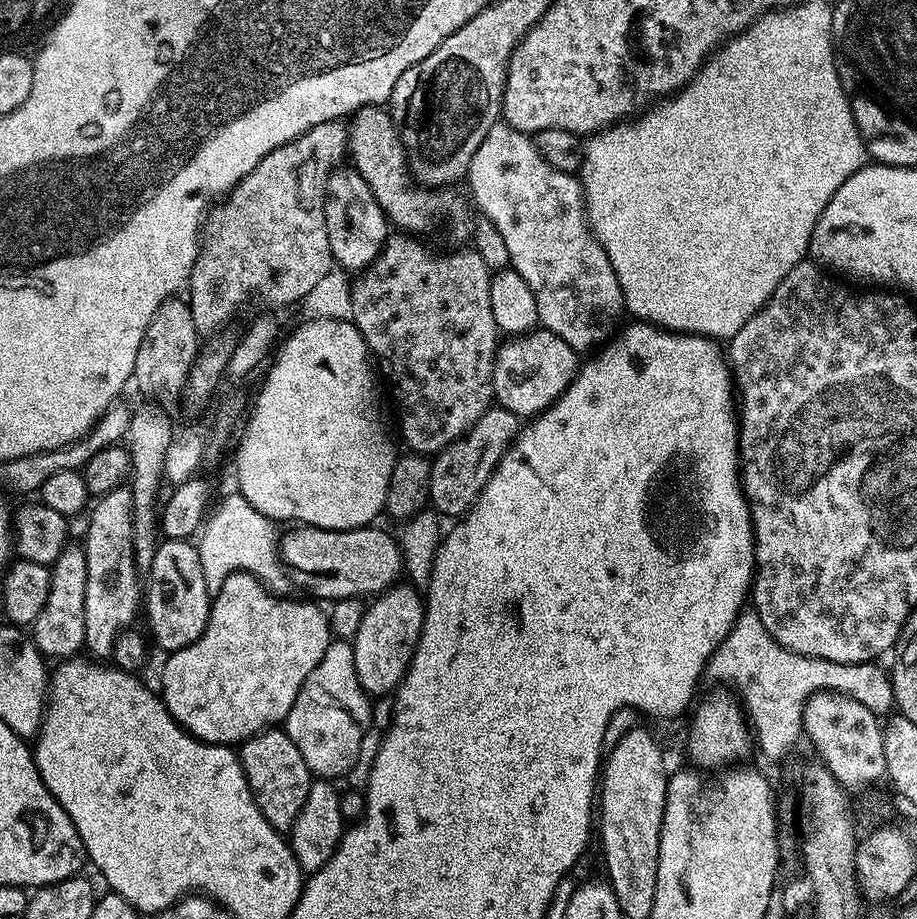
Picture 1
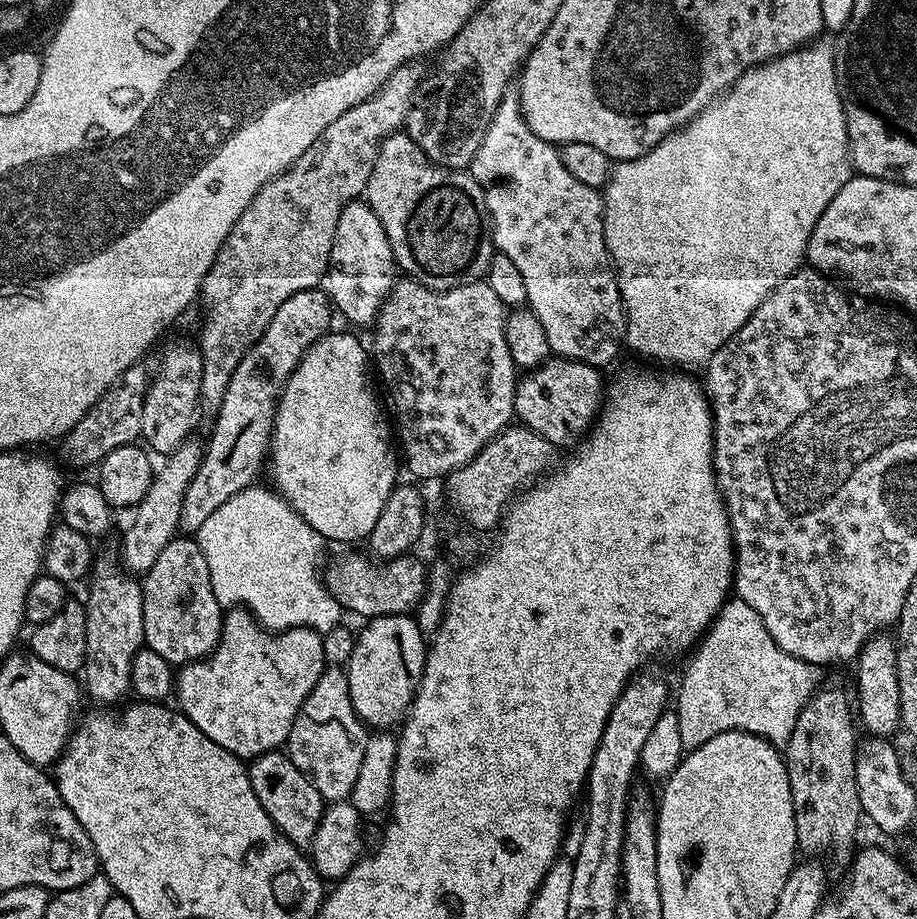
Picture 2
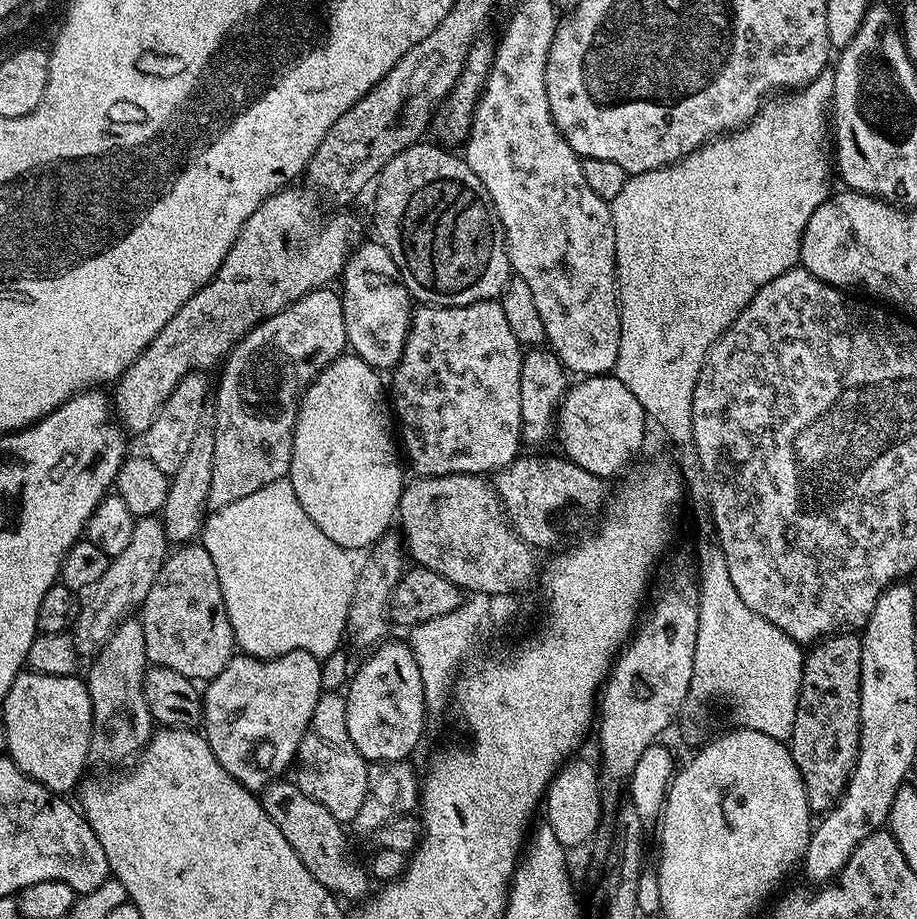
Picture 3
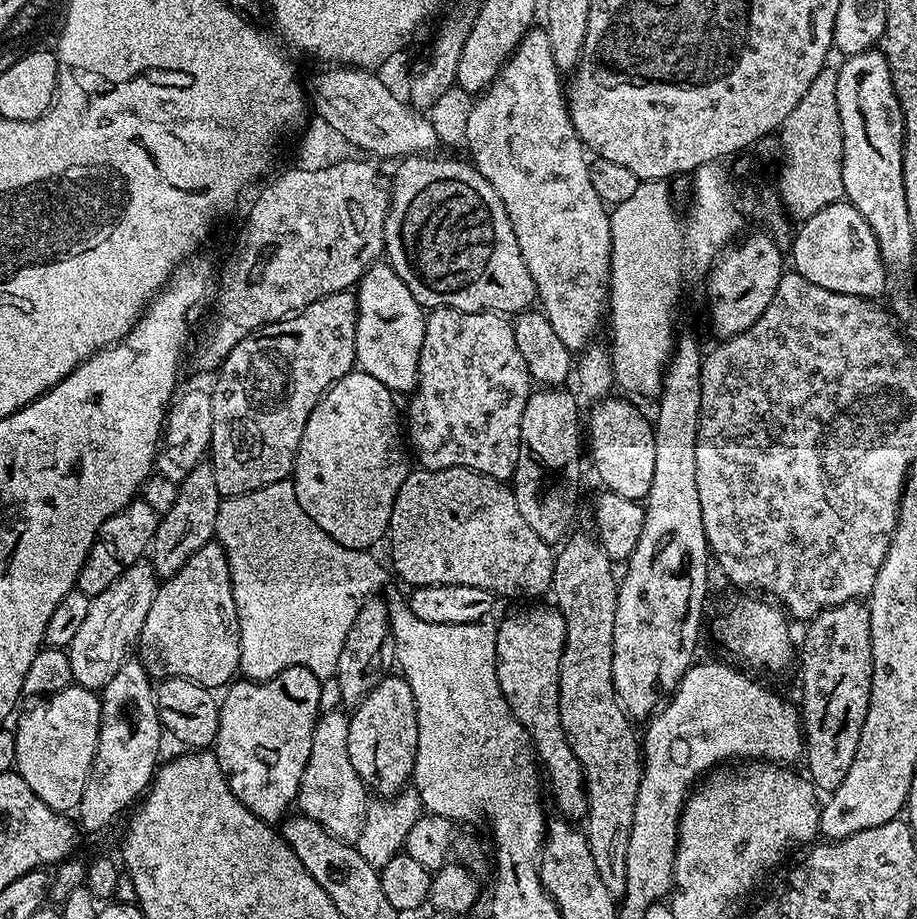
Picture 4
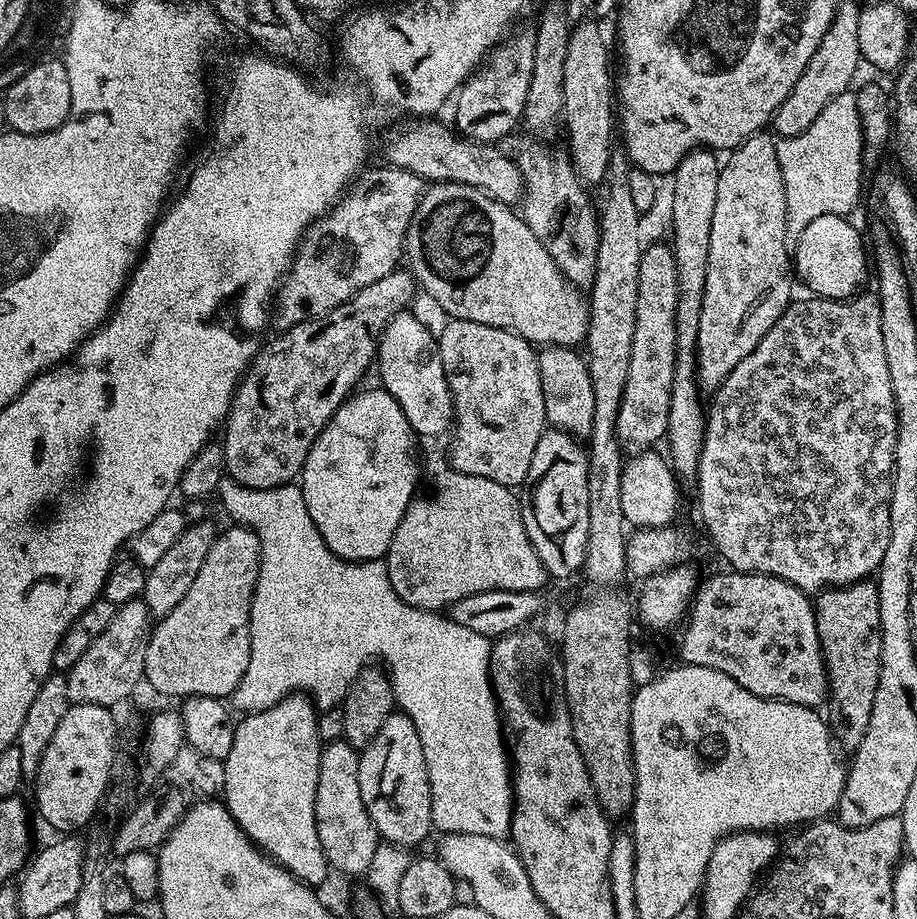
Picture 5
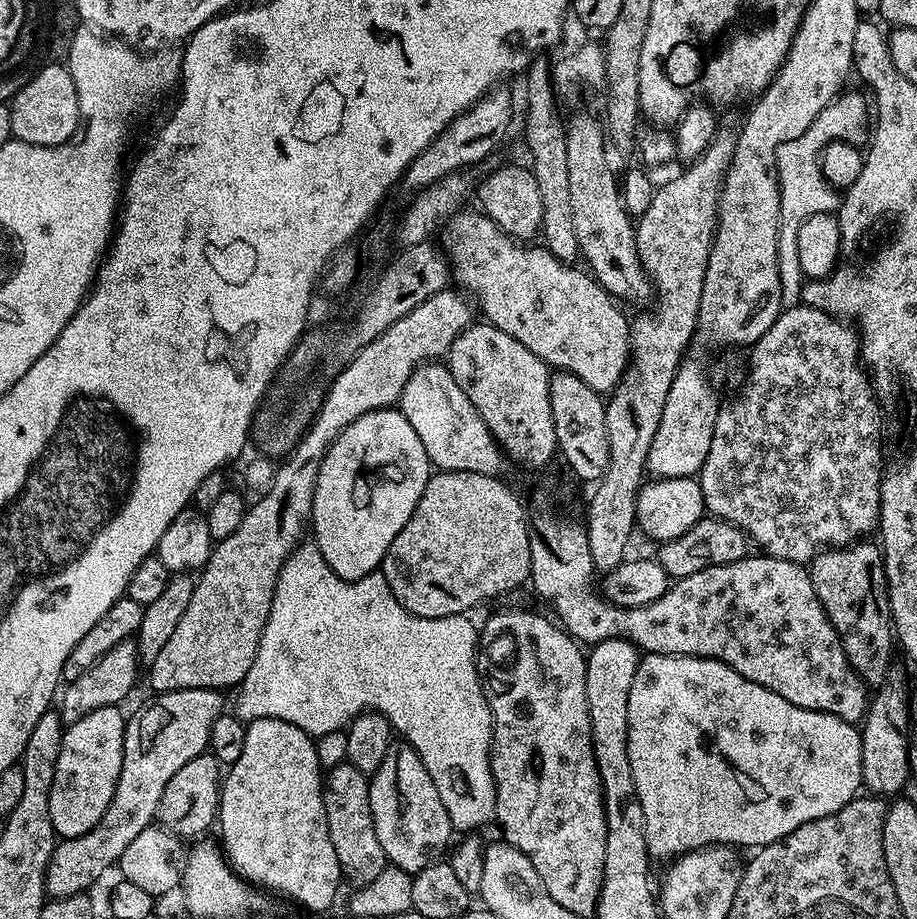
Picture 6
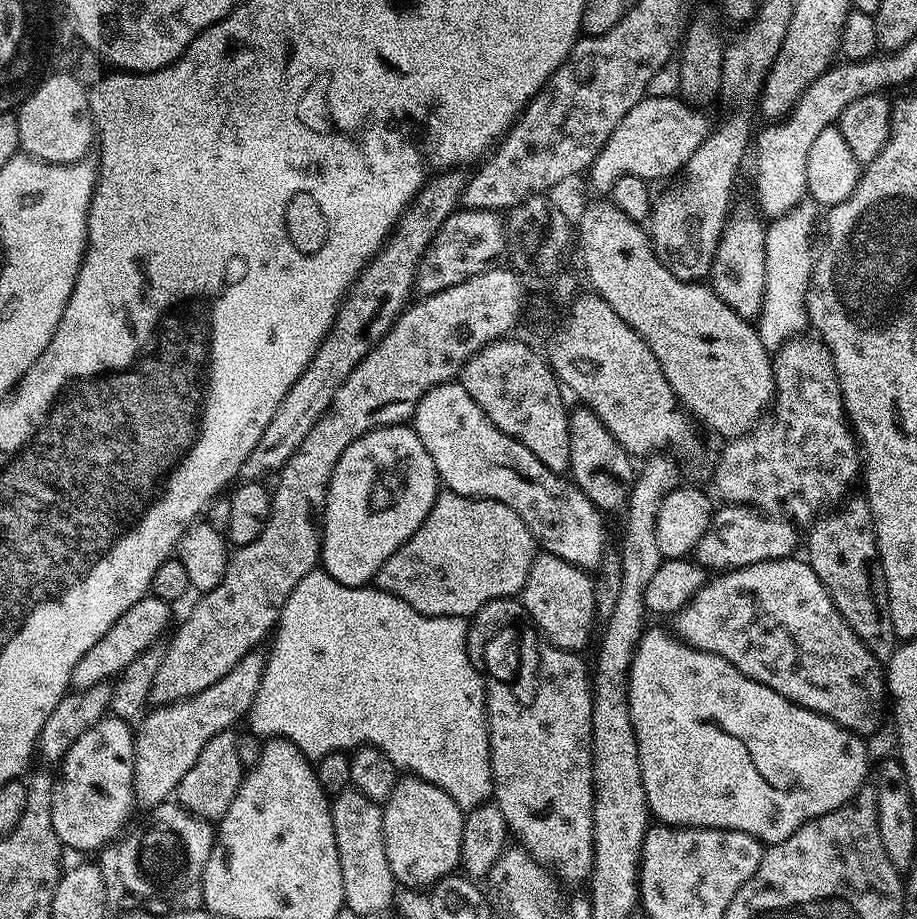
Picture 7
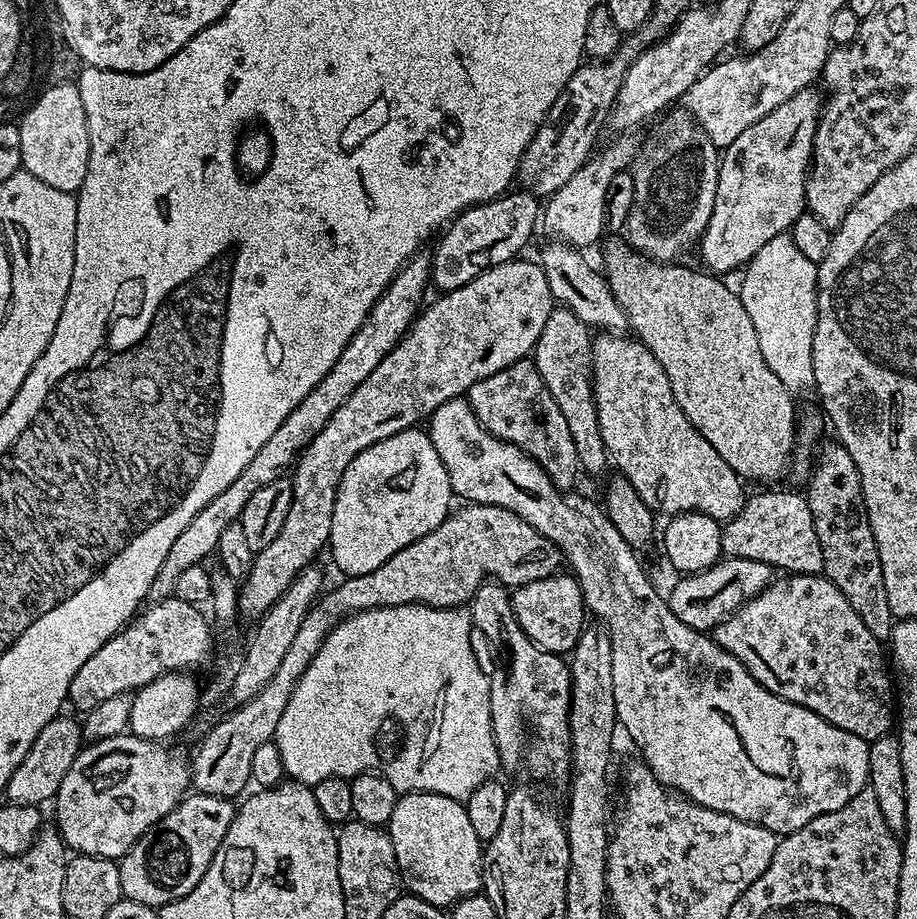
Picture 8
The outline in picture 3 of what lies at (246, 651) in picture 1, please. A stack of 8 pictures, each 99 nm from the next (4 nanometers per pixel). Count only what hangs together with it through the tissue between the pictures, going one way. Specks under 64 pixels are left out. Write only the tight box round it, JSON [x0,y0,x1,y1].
[202,650,322,790]

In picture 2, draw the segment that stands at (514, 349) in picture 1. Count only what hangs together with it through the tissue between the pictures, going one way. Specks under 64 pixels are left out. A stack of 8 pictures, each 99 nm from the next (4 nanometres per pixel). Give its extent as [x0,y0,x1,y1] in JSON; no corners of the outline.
[515,358,606,449]

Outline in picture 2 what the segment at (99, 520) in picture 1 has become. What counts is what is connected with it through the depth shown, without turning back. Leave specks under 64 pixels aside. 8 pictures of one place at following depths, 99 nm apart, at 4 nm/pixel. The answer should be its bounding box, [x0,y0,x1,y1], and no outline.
[82,551,145,706]

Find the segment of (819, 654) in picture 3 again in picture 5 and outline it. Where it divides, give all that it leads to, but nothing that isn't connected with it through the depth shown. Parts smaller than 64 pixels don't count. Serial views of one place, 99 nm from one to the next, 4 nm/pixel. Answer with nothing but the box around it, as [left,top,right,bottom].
[814,578,882,754]

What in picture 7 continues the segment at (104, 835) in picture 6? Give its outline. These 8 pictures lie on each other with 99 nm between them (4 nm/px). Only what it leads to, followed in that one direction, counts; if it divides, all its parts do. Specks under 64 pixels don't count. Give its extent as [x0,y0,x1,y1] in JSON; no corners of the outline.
[134,651,268,810]

